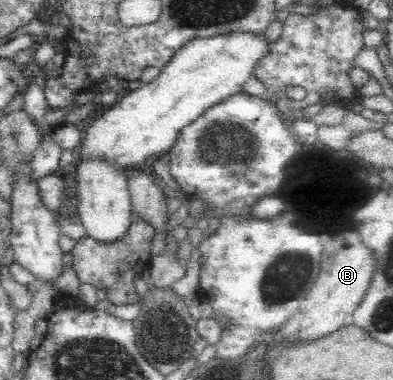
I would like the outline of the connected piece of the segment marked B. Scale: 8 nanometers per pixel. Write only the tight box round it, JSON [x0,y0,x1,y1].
[276,230,376,341]

